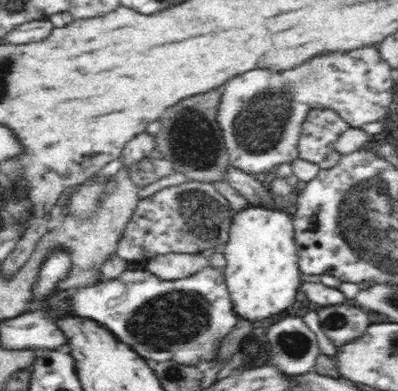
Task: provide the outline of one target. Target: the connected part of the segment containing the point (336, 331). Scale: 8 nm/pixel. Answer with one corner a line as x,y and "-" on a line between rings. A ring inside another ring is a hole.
328,306
318,311
325,336
339,348
365,336
371,322
361,308

